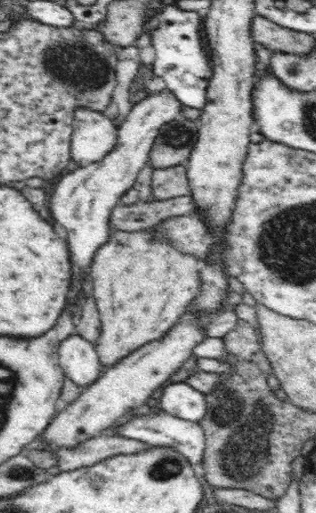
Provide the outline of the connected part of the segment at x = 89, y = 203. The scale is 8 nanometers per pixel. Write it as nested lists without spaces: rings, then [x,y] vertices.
[[[168,88],[155,94],[148,94],[135,103],[125,118],[118,125],[118,141],[110,153],[106,153],[98,163],[80,165],[67,173],[56,183],[54,193],[50,197],[52,219],[62,225],[68,233],[70,259],[76,263],[78,273],[74,275],[74,289],[80,293],[90,281],[90,263],[100,247],[110,240],[110,217],[114,207],[129,188],[132,188],[138,172],[149,163],[149,153],[154,139],[163,125],[182,114],[182,102],[174,97]]]

